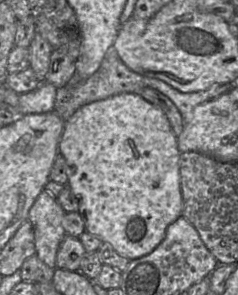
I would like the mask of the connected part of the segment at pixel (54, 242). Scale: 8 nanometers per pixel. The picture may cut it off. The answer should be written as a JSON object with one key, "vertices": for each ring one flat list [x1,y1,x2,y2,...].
{"vertices":[[42,190,31,206,27,220,32,224,34,229,36,255,49,267,56,267,56,255,58,247,66,235,63,227,63,217,65,210,59,205,57,200]]}

